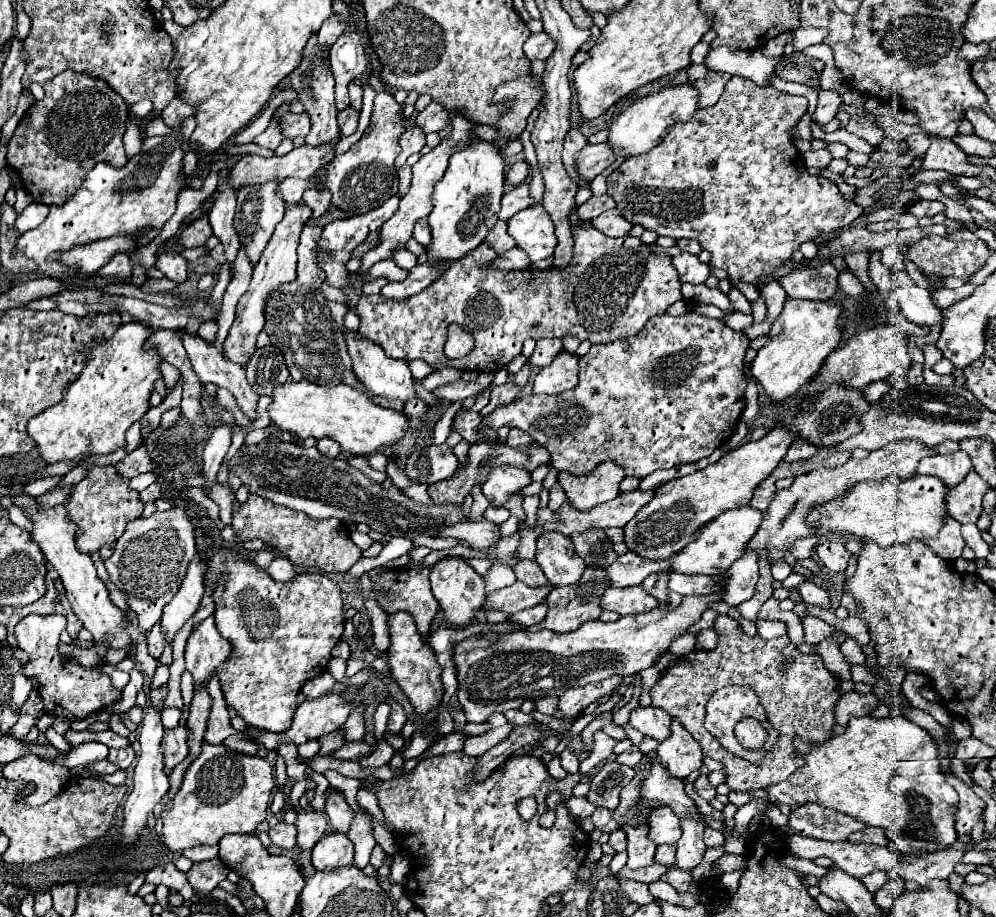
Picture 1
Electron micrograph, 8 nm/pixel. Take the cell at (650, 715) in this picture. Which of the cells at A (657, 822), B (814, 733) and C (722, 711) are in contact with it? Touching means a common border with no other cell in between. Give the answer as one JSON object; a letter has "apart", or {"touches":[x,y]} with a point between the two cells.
{"A":"apart","B":{"touches":[663,710]},"C":"apart"}

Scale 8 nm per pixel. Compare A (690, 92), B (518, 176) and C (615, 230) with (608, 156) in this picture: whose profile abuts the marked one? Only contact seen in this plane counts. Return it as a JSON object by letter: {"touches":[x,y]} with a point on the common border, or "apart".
{"A":{"touches":[614,148]},"B":"apart","C":"apart"}

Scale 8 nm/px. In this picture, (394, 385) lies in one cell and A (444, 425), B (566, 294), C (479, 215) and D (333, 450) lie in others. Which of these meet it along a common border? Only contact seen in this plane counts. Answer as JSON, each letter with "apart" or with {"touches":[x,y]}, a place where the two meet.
{"A":"apart","B":{"touches":[381,347]},"C":"apart","D":"apart"}

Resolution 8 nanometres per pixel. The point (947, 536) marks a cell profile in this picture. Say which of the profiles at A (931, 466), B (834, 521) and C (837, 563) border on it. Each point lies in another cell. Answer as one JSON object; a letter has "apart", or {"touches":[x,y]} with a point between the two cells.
{"A":"apart","B":{"touches":[939,531]},"C":"apart"}

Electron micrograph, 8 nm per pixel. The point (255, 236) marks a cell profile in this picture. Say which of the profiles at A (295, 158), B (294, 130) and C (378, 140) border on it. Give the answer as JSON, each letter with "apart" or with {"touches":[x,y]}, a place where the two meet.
{"A":{"touches":[261,183]},"B":"apart","C":{"touches":[281,194]}}

